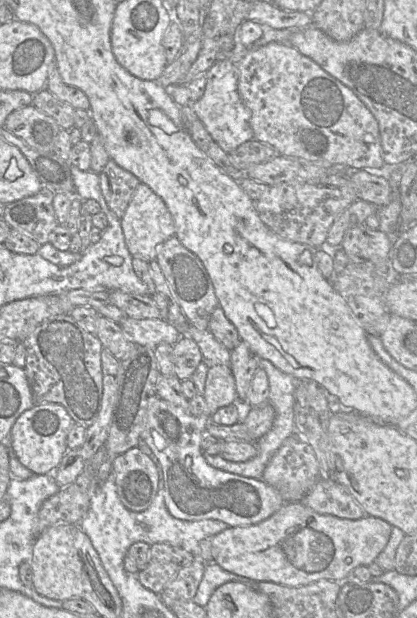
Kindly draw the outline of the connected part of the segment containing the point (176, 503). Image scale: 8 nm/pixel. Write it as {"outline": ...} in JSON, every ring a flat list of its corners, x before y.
{"outline":[[229,366,209,367,203,397,207,412,200,416,191,416,187,410,158,396,153,396,148,402,140,439,149,446,160,465,166,508,180,520,215,519,230,527,257,524,285,503,280,494,262,479,243,477,210,466,201,451,201,441,210,423,210,416,218,409,238,401,235,380]]}

